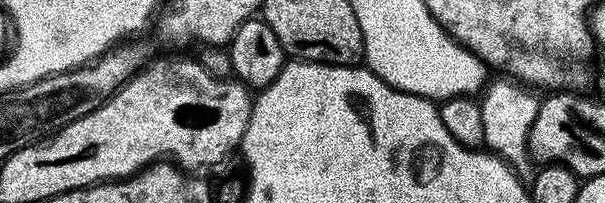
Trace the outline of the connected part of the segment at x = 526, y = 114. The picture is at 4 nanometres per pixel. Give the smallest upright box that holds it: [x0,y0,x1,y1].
[481,77,540,181]

